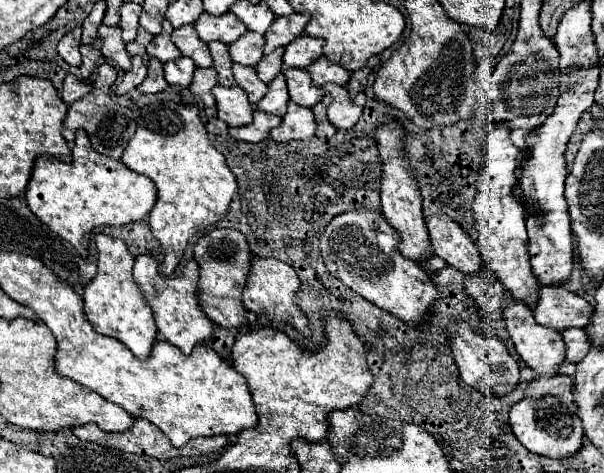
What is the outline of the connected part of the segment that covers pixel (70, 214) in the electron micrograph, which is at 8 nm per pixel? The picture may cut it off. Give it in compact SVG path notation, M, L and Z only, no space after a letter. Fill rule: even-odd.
M76 131L72 163L58 161L52 155L40 155L34 161L32 177L26 187L30 211L54 233L72 243L86 257L90 231L98 225L128 225L144 219L156 201L152 179L130 171L122 161L96 153L84 131Z

